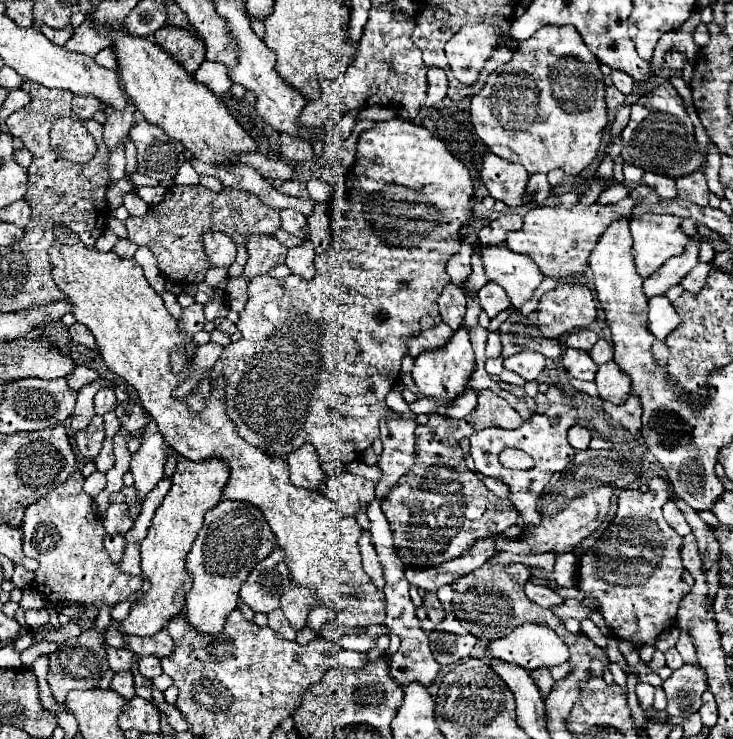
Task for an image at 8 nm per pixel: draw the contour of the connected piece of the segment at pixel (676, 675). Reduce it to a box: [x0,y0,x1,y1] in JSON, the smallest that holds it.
[664,663,708,719]

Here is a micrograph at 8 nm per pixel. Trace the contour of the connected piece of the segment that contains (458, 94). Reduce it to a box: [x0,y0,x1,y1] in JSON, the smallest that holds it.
[448,71,490,101]

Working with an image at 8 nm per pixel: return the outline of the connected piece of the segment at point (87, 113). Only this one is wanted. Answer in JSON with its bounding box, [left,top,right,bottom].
[72,95,100,119]

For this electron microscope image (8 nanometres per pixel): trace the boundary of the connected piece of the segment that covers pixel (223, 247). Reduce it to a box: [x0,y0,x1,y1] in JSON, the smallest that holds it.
[204,233,236,267]

